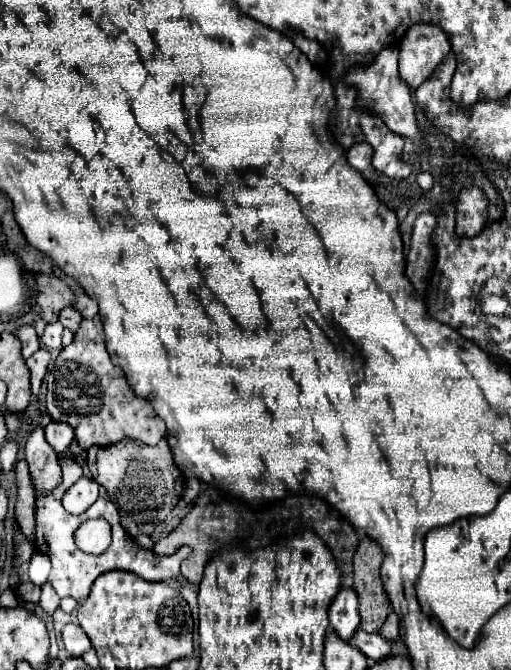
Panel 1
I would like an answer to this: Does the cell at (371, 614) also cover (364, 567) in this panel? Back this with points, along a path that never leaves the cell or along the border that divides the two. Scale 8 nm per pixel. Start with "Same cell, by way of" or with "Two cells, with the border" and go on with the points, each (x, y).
Same cell, by way of (368, 590)

